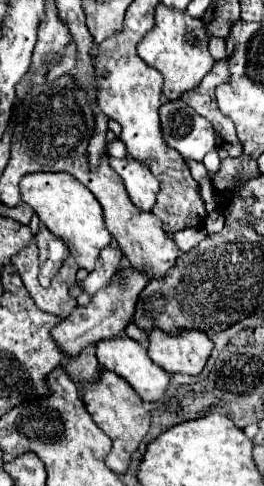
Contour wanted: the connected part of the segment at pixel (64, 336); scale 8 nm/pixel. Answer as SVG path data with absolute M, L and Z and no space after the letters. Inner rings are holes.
M132 267L124 269L124 277L126 277L126 285L120 287L118 279L114 277L112 283L108 287L104 287L104 291L98 291L92 301L88 305L76 305L72 309L72 313L64 319L64 323L56 325L52 329L52 337L56 339L58 347L66 353L66 355L76 355L80 353L86 345L98 343L100 339L110 339L116 337L130 321L134 315L134 305L138 299L138 293L144 289L144 285L150 281L148 275L138 273Z

